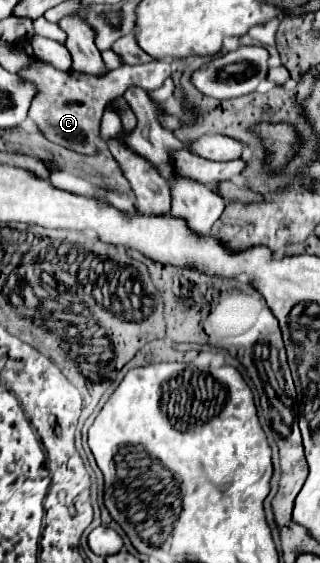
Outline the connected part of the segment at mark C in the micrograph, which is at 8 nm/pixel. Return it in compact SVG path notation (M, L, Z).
M32 60L30 66L18 72L24 82L36 86L36 94L32 98L28 118L36 122L40 134L52 144L64 146L78 154L98 154L98 138L100 138L100 118L106 104L122 96L130 86L140 86L144 90L156 90L170 76L170 64L166 60L154 60L140 66L120 66L110 70L106 78L88 76L76 70L58 70L48 62Z

